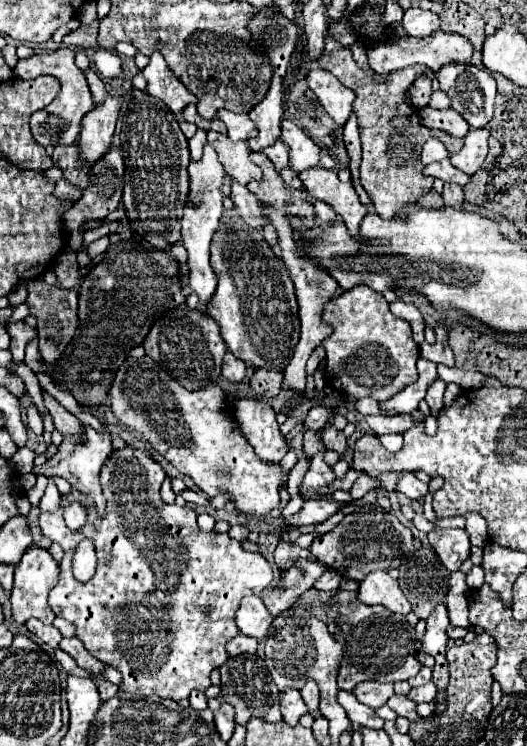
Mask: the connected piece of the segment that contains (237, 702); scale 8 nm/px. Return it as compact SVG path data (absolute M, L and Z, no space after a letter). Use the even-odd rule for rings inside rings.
M237 655L237 657L229 657L223 667L221 667L221 687L223 687L223 699L235 707L237 717L235 721L239 725L247 725L247 719L251 717L265 717L267 711L271 709L271 705L277 701L277 687L269 675L269 669L265 665L265 661L257 655Z

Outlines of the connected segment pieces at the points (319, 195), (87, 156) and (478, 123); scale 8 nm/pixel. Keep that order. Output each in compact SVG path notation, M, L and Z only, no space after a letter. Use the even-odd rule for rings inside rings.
M321 167L303 171L299 175L309 195L317 201L323 201L333 207L333 211L343 219L349 233L359 237L359 225L367 215L367 207L359 201L351 183L343 183L337 179L335 171L327 171Z
M107 95L105 103L101 107L95 107L89 117L83 119L83 129L79 137L79 157L83 165L93 165L109 151L115 133L115 123L119 117L119 107L121 97Z
M451 63L451 65L445 65L437 73L437 79L439 79L439 89L445 91L447 97L451 99L451 109L461 113L463 119L471 127L481 129L491 121L491 117L493 117L493 101L495 101L495 95L497 95L495 79L491 77L491 73L487 73L483 69L477 69L475 65Z

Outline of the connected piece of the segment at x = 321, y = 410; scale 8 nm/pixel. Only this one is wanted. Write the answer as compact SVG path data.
M315 405L315 407L309 411L307 419L305 419L305 427L317 431L317 429L321 429L329 419L333 419L333 409L329 409L329 407L325 407L325 405Z

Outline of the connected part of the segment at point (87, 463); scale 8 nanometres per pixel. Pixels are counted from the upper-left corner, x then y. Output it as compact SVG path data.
M83 427L81 435L65 435L57 453L47 459L41 467L33 467L33 475L45 475L45 477L53 477L59 475L63 479L67 479L71 483L73 489L79 489L81 493L85 493L97 507L99 515L105 513L105 497L101 493L101 483L99 483L99 469L103 467L105 459L111 455L113 447L111 447L111 435L107 431L95 431L91 427Z

